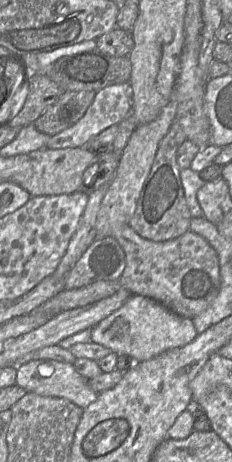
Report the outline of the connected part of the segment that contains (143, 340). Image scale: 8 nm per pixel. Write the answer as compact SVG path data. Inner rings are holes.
M132 295L120 308L91 329L92 341L117 355L127 355L142 362L167 350L182 347L197 336L193 320L182 317L160 302L146 296Z

